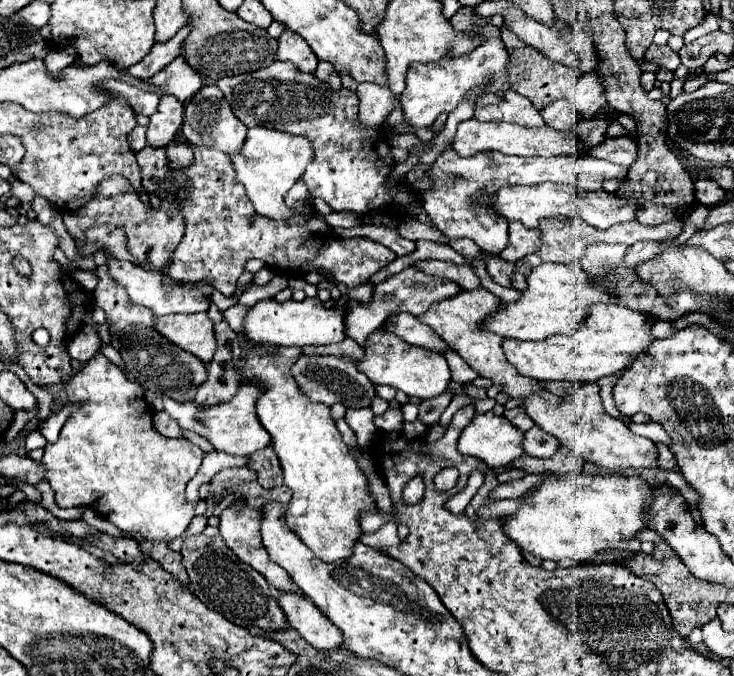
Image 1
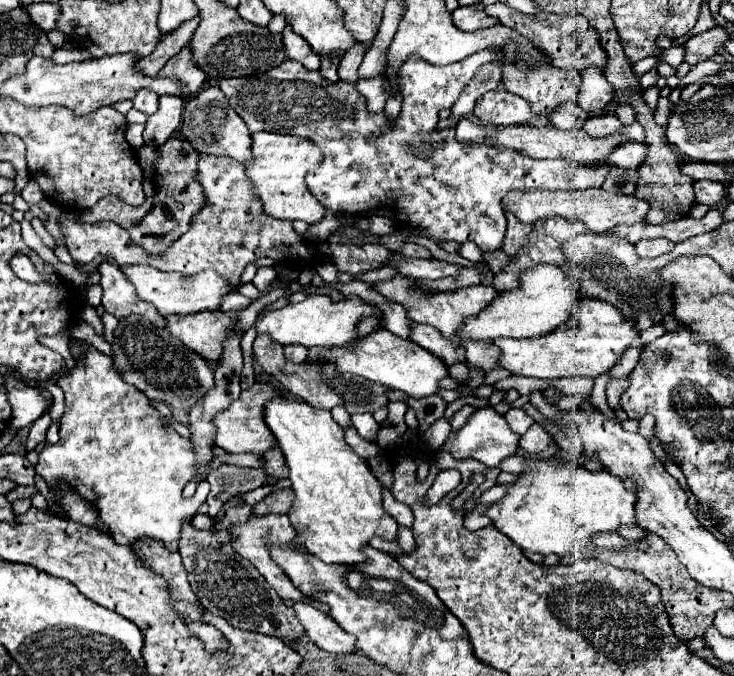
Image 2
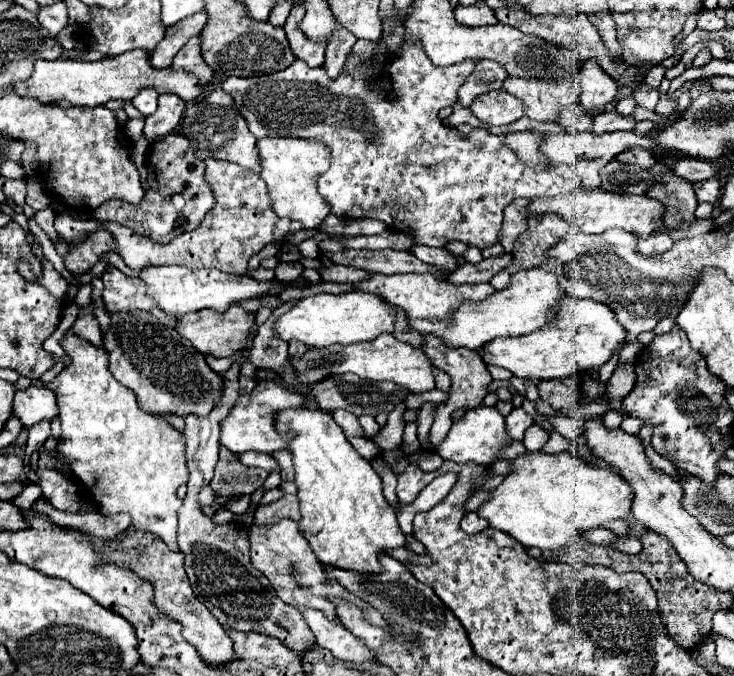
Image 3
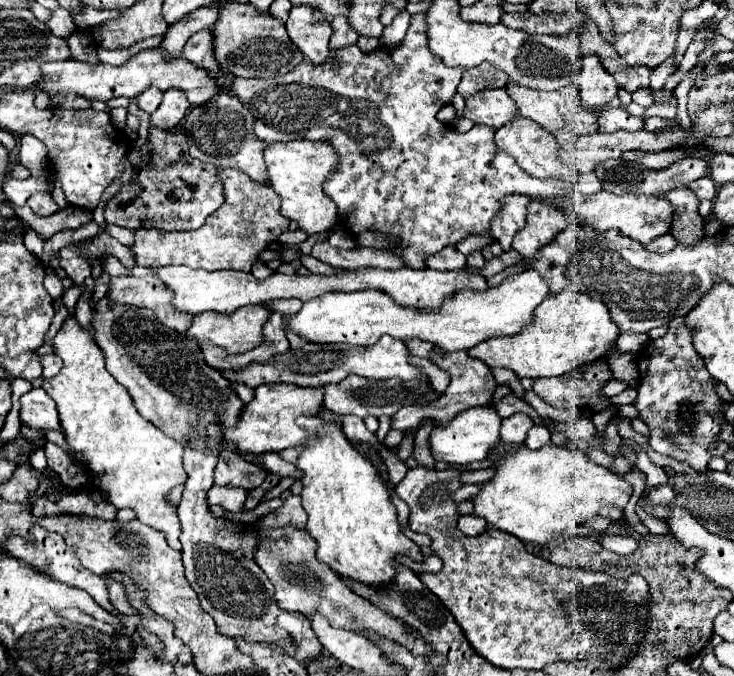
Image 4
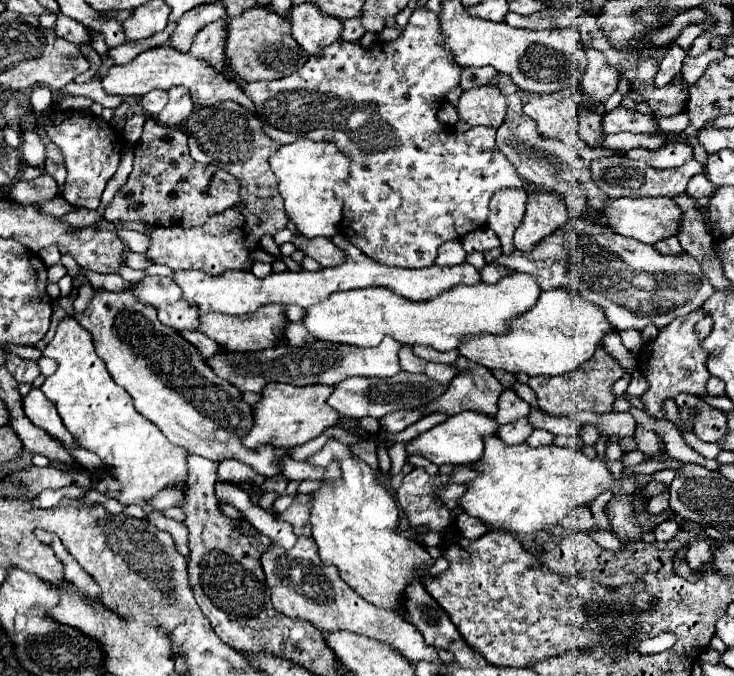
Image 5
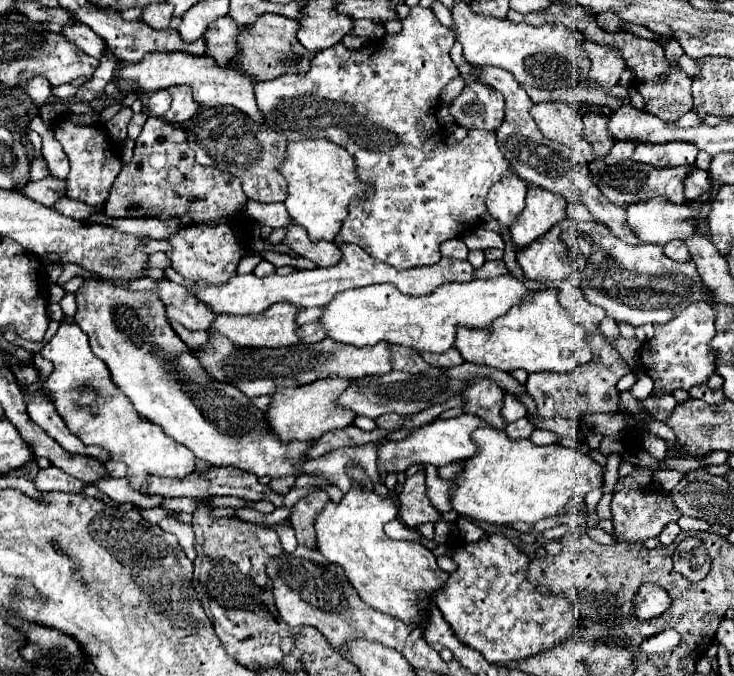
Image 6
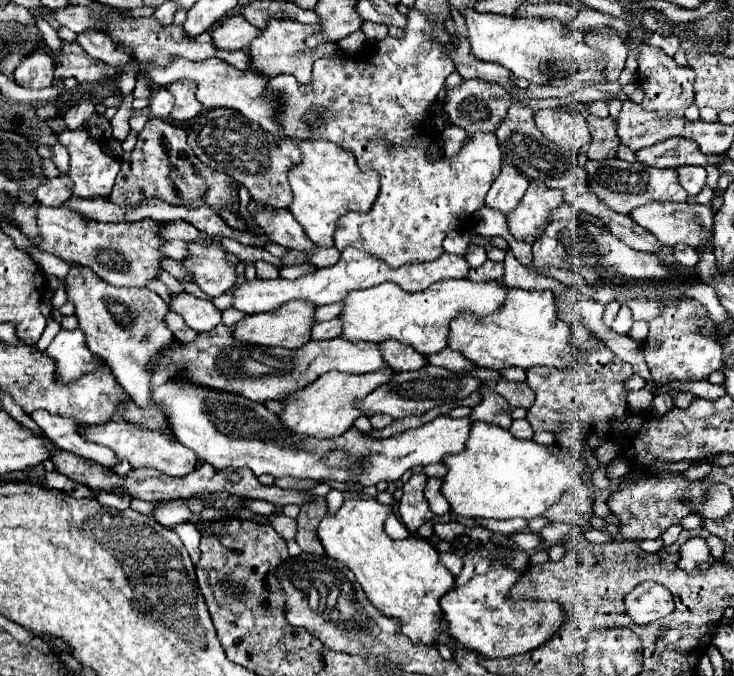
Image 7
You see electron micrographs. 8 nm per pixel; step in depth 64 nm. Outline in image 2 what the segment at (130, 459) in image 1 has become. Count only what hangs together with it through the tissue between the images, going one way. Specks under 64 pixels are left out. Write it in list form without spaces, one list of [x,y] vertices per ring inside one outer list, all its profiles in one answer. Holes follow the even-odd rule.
[[[88,348],[86,356],[78,360],[78,366],[58,378],[58,386],[66,396],[66,408],[60,420],[60,440],[58,444],[46,446],[42,450],[36,472],[52,488],[60,490],[60,484],[66,484],[86,502],[94,502],[100,519],[108,526],[112,538],[118,544],[154,538],[162,540],[166,548],[178,550],[178,540],[186,518],[197,513],[210,492],[208,481],[202,481],[194,496],[182,496],[186,482],[196,474],[196,450],[192,442],[182,438],[174,428],[164,428],[160,412],[148,402],[146,394],[136,386],[126,384],[114,368],[112,358],[98,352],[96,348]]]

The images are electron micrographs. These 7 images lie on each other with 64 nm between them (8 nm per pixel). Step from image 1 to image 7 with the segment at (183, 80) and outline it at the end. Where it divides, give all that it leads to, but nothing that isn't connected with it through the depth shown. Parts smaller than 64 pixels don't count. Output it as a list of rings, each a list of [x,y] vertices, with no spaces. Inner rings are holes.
[[[230,16],[224,20],[218,20],[212,26],[212,42],[216,50],[228,50],[228,52],[238,52],[242,48],[248,48],[248,40],[256,36],[258,28],[248,24],[242,16]]]

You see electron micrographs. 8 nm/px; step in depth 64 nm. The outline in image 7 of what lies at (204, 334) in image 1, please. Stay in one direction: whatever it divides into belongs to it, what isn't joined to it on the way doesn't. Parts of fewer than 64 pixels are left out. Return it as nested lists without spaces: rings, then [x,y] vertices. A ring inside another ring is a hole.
[[[294,300],[294,302],[282,304],[280,308],[276,308],[272,312],[264,312],[264,314],[256,314],[256,316],[244,316],[240,322],[236,322],[232,326],[232,336],[240,342],[248,342],[248,344],[256,344],[256,346],[300,348],[310,340],[308,328],[312,328],[312,324],[314,324],[312,316],[314,316],[312,304],[304,304],[300,300]]]

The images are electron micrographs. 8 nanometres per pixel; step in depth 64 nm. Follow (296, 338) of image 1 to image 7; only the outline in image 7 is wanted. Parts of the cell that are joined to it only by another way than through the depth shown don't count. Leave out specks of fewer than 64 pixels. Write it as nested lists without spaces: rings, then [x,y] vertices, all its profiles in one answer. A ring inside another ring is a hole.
[[[440,280],[440,284],[432,284],[432,288],[424,292],[404,292],[400,286],[392,282],[384,282],[380,286],[372,286],[366,290],[348,292],[342,300],[344,308],[336,316],[342,324],[340,338],[350,342],[386,342],[398,340],[402,344],[412,346],[422,356],[442,352],[448,346],[450,322],[460,314],[474,314],[478,320],[494,314],[506,304],[508,286],[502,280],[488,282],[472,282],[472,280]]]

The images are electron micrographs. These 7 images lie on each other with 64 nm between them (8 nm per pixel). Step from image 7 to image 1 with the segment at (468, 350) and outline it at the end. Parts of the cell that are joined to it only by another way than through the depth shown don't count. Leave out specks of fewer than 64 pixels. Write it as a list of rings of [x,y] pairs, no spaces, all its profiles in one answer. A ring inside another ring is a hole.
[[[596,304],[588,314],[588,320],[572,334],[556,334],[536,342],[506,340],[504,354],[508,362],[524,376],[536,380],[568,380],[568,382],[596,382],[604,376],[622,372],[634,360],[638,360],[646,348],[654,342],[652,322],[626,306]]]

